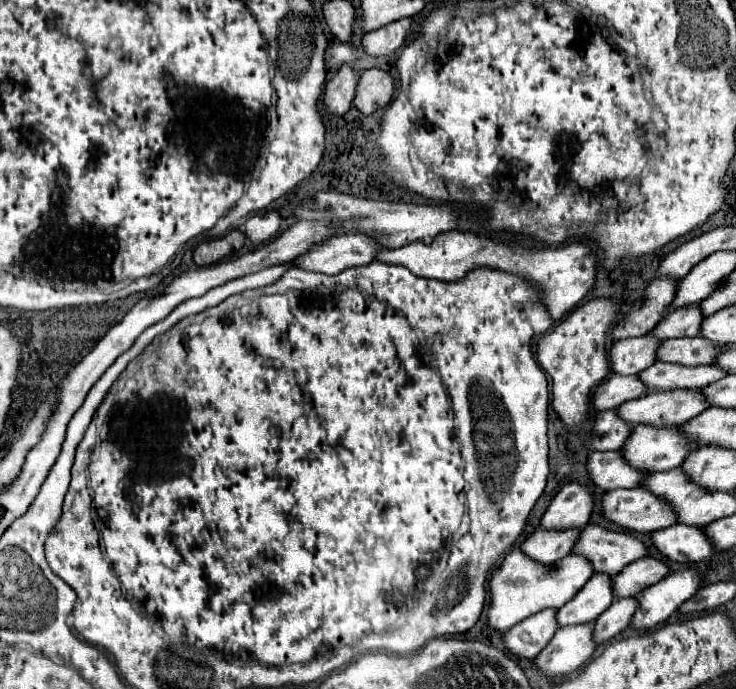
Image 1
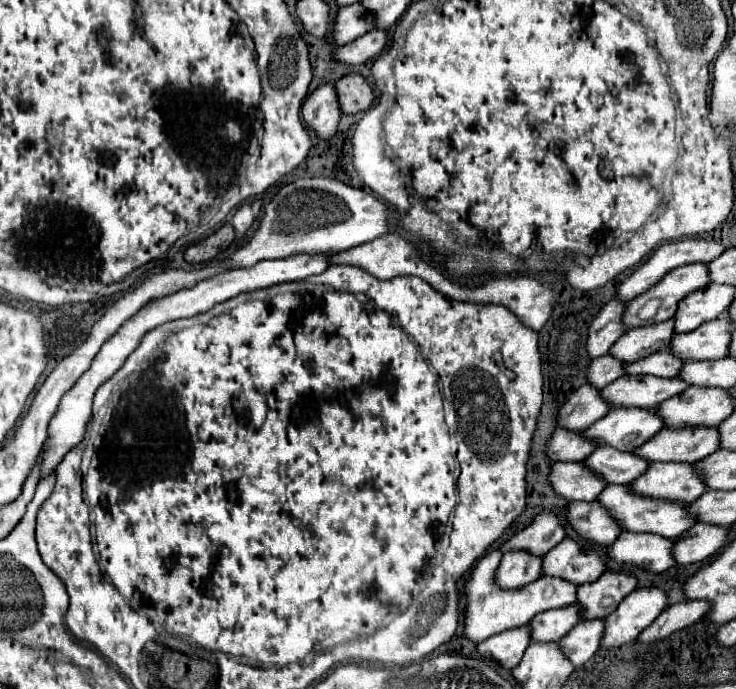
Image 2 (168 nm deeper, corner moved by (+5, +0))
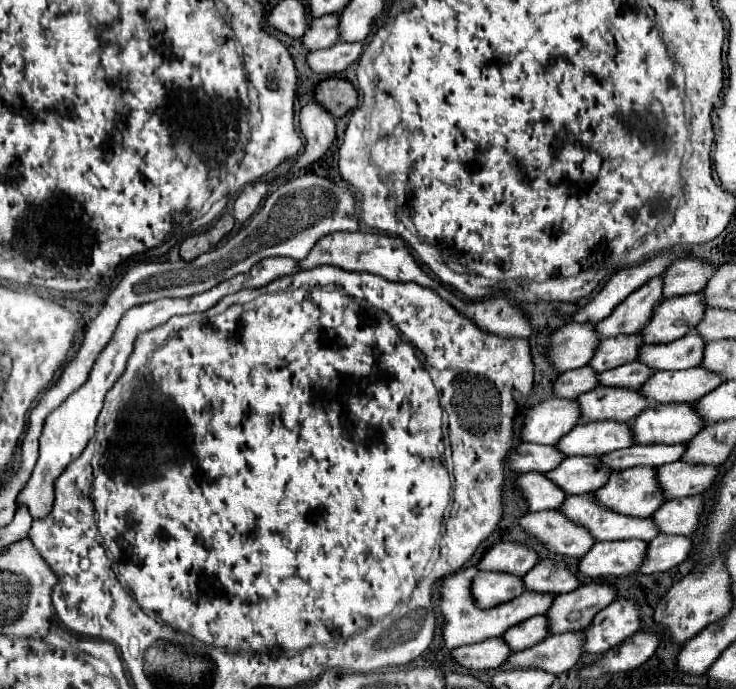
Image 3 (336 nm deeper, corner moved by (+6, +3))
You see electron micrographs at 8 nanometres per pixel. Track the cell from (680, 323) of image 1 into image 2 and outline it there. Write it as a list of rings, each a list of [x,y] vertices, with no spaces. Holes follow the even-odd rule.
[[[674,319],[638,329],[634,327],[628,329],[626,335],[622,335],[616,341],[616,345],[610,349],[610,355],[616,355],[624,363],[632,363],[660,349],[668,349],[672,337],[674,337]]]

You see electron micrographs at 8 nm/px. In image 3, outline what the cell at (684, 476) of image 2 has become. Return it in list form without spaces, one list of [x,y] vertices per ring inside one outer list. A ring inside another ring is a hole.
[[[629,468],[625,472],[613,472],[609,482],[597,488],[593,496],[597,504],[603,504],[613,512],[633,518],[649,518],[665,502],[653,472],[653,468]]]

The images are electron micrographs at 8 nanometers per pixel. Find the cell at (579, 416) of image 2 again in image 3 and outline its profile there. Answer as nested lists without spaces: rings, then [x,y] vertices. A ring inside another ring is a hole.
[[[549,398],[531,406],[521,426],[521,440],[553,446],[579,422],[577,400]]]

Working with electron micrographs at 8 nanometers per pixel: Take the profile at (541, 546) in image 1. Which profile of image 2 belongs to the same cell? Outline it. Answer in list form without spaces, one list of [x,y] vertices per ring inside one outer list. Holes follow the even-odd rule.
[[[506,551],[496,573],[496,583],[502,589],[518,589],[542,575],[542,557],[530,551]]]

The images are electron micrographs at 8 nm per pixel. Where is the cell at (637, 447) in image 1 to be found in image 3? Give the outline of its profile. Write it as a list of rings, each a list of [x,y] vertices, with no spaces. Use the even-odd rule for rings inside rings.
[[[577,456],[565,458],[557,468],[545,474],[553,484],[557,484],[563,492],[571,494],[589,494],[605,480],[609,480],[609,470],[595,456]]]

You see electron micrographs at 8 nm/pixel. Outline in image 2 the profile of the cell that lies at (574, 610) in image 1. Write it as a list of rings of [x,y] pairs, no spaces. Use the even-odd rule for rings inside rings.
[[[578,603],[570,607],[560,607],[558,611],[544,611],[538,613],[532,625],[532,641],[560,641],[576,623],[580,623]]]

